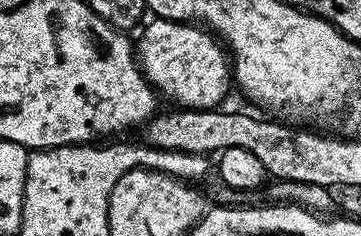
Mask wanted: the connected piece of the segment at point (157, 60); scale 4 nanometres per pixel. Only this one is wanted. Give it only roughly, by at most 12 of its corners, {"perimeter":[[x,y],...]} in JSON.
{"perimeter":[[160,18],[140,29],[145,79],[182,109],[218,107],[231,64],[218,37]]}

